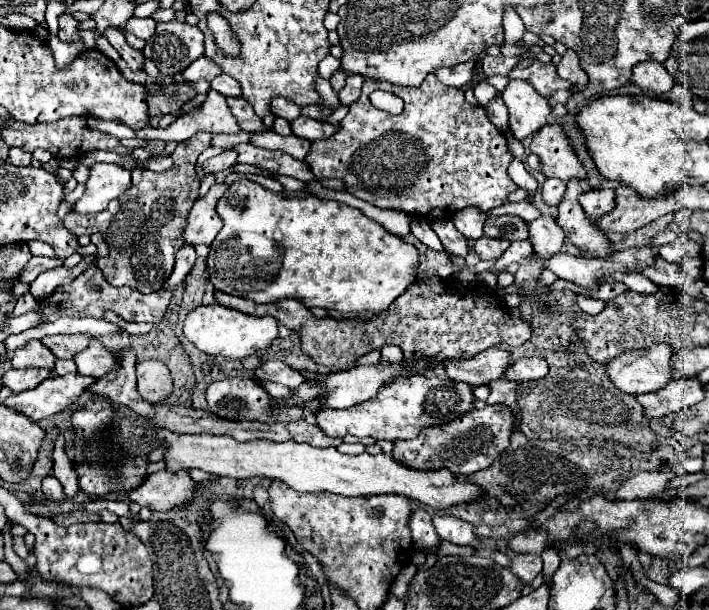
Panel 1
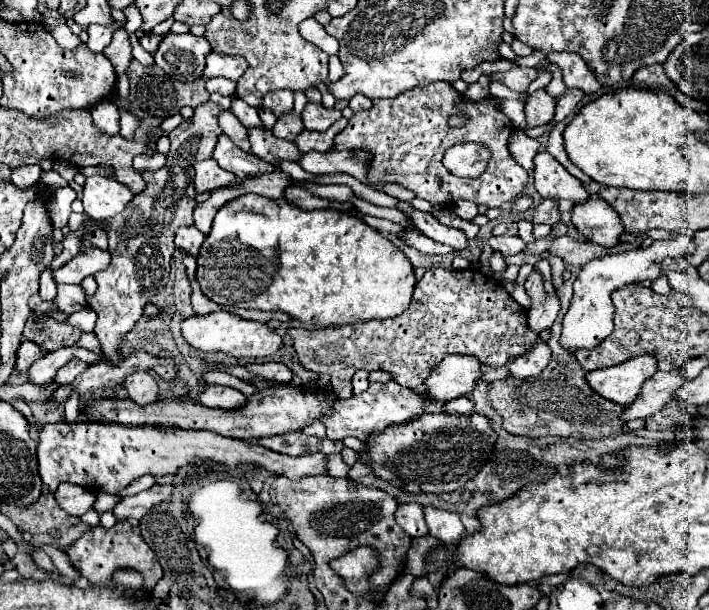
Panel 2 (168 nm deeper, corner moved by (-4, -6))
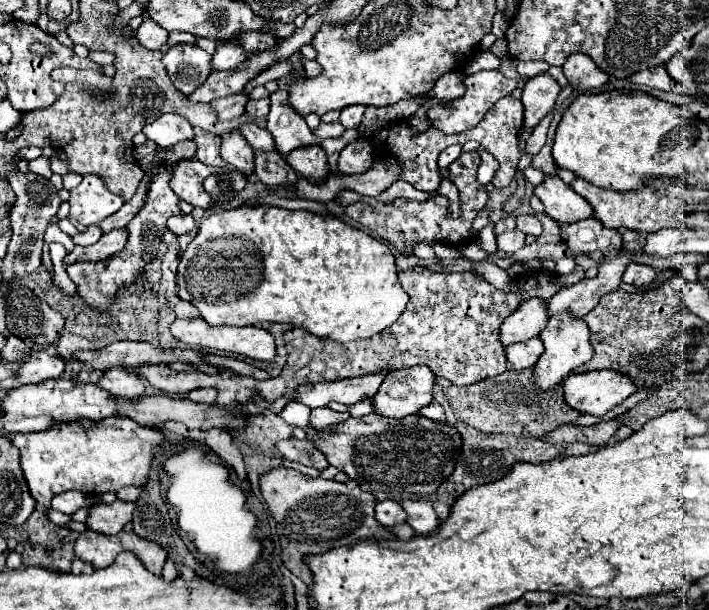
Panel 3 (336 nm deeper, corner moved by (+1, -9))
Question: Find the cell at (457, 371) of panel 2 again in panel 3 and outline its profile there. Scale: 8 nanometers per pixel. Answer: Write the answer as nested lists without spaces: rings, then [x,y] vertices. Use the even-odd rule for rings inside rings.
[[[427,366],[407,370],[393,370],[379,386],[373,404],[375,412],[387,418],[403,418],[417,414],[423,406],[433,402],[433,388],[437,376]]]

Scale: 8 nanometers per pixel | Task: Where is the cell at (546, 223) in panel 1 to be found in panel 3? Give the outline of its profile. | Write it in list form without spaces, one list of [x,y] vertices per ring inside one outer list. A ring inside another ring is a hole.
[[[527,298],[521,306],[509,316],[501,326],[501,342],[503,346],[513,342],[523,342],[533,336],[539,336],[549,322],[547,302],[541,298]]]

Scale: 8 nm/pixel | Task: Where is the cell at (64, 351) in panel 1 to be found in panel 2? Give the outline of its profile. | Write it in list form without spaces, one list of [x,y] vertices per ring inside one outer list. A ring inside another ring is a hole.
[[[32,297],[30,317],[24,327],[24,337],[38,343],[44,351],[56,351],[60,347],[76,345],[76,341],[80,339],[80,329],[48,317],[46,311],[36,309],[36,305],[40,305],[40,299]]]

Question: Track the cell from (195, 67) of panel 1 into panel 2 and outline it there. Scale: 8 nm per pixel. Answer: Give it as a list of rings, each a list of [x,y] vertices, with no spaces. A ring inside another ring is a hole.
[[[212,51],[206,57],[204,79],[210,79],[210,77],[228,77],[232,81],[238,81],[244,75],[246,67],[248,67],[248,63],[240,55],[220,55],[220,53]]]

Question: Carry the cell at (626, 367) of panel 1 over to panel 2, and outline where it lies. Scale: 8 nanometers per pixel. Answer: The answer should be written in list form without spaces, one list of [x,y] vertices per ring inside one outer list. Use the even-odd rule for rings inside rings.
[[[640,355],[620,365],[586,373],[586,379],[592,391],[596,391],[600,397],[618,405],[628,405],[640,393],[644,381],[650,379],[656,371],[658,367],[654,355]]]

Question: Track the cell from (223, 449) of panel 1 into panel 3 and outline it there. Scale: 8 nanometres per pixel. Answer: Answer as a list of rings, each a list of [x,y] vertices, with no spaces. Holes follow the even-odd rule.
[[[107,418],[107,422],[99,422],[95,426],[87,426],[87,422],[71,422],[71,426],[53,426],[43,432],[27,432],[27,434],[11,434],[11,442],[21,450],[21,466],[31,490],[31,496],[39,506],[49,508],[51,498],[59,492],[79,490],[89,496],[97,496],[103,492],[119,492],[123,486],[143,486],[149,480],[149,472],[153,466],[155,450],[167,444],[163,432],[151,430],[147,426],[137,426],[131,418]]]

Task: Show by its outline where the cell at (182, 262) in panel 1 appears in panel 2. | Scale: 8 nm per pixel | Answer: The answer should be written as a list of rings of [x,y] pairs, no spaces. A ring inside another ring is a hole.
[[[194,225],[192,227],[180,227],[180,231],[176,231],[176,245],[180,249],[184,249],[186,253],[190,253],[192,257],[198,255],[204,239],[206,239],[206,235],[202,231],[198,231]]]

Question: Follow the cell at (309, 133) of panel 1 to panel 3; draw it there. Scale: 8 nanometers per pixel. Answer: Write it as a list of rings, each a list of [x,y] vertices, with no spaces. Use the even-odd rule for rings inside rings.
[[[303,146],[285,156],[285,160],[291,164],[293,170],[297,170],[301,176],[319,182],[329,174],[327,154],[321,146]]]

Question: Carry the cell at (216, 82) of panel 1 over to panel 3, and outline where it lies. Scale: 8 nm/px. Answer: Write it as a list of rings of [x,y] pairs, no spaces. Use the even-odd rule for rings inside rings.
[[[245,122],[239,130],[241,130],[243,138],[253,146],[253,150],[273,150],[275,148],[275,142],[265,128],[261,128],[253,122]]]

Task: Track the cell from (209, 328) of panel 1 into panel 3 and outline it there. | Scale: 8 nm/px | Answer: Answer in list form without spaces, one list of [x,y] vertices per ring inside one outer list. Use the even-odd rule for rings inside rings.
[[[239,206],[207,216],[199,226],[197,236],[181,254],[177,286],[179,298],[195,304],[201,316],[209,322],[207,324],[203,318],[175,320],[171,324],[171,334],[177,340],[193,348],[233,352],[253,360],[275,358],[275,338],[265,328],[253,324],[283,322],[305,328],[315,336],[327,336],[335,342],[351,342],[369,338],[391,326],[409,302],[409,296],[397,278],[395,256],[383,242],[335,216],[311,214],[307,210],[285,210],[277,206]]]

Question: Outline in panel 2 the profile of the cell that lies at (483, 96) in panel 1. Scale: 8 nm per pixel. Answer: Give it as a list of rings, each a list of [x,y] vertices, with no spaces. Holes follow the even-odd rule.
[[[502,99],[502,103],[498,107],[508,115],[508,119],[514,123],[516,129],[524,129],[526,127],[526,121],[524,121],[524,103],[514,101],[514,99]]]

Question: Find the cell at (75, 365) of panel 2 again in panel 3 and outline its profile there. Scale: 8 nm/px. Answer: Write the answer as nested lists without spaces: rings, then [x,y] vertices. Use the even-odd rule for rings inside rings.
[[[35,350],[27,364],[17,370],[21,384],[39,384],[45,380],[59,380],[65,372],[65,360],[47,350]]]

